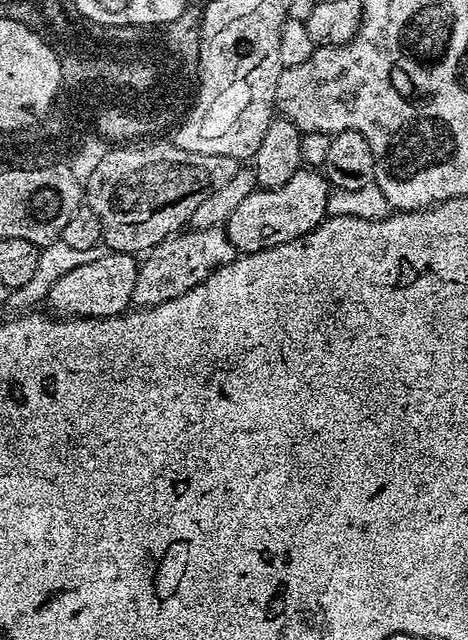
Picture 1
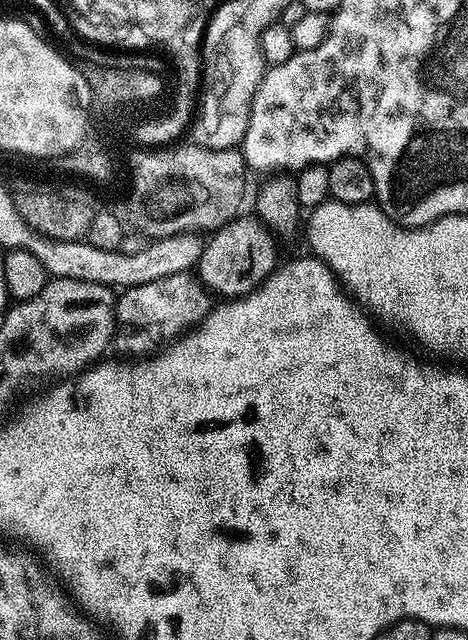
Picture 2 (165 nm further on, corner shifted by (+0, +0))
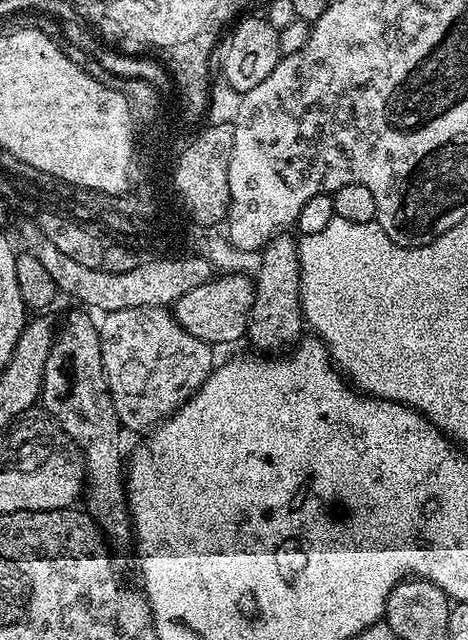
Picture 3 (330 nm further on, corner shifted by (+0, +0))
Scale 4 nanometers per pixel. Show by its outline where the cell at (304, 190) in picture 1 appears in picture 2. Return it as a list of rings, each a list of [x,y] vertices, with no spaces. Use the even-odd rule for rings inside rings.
[[[237,218],[207,237],[198,265],[198,279],[220,298],[243,298],[276,271],[276,244],[271,232],[255,218]],[[276,243],[276,244],[275,244]],[[217,292],[217,293],[216,293]]]

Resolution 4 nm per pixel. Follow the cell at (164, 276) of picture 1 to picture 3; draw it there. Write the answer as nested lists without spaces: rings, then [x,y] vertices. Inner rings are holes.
[[[167,307],[114,310],[98,327],[109,394],[127,431],[143,433],[168,419],[213,370],[213,345],[192,336]]]

